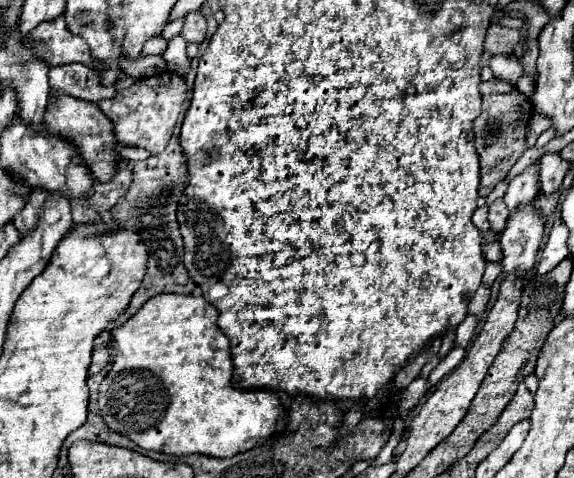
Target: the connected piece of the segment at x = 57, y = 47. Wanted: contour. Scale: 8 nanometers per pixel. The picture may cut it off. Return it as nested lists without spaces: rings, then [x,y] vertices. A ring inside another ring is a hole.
[[[63,16],[39,24],[35,30],[29,32],[27,42],[29,48],[35,50],[35,54],[51,66],[61,66],[69,62],[93,66],[93,56],[89,56],[89,44],[85,44],[85,40],[67,30]]]

